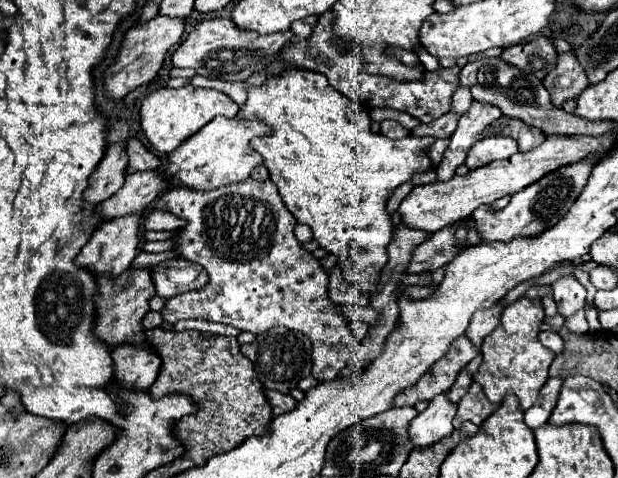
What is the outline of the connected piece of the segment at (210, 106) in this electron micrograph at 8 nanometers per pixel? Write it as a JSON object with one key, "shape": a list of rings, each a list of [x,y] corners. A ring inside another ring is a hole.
{"shape":[[[185,85],[179,89],[157,89],[149,93],[141,101],[141,129],[151,143],[151,147],[159,153],[171,153],[177,149],[185,139],[195,135],[203,125],[207,125],[217,115],[227,115],[229,119],[235,117],[239,105],[229,99],[225,93],[215,89],[199,89],[193,85]]]}

